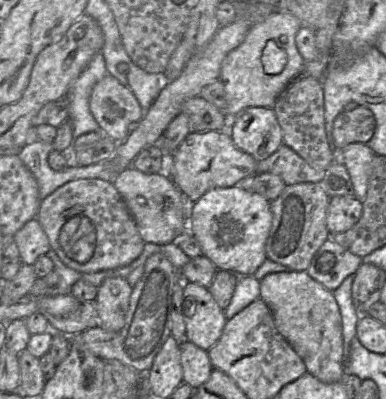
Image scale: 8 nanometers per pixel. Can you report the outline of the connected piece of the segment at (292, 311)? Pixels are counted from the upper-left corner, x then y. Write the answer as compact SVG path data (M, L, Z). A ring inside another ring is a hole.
M306 271L276 272L260 280L260 299L270 308L275 325L305 364L306 372L325 383L344 381L342 319L333 291L326 289Z

